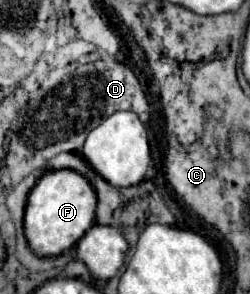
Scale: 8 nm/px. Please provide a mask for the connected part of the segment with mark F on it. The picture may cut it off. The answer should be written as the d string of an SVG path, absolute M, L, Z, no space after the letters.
M49 170L33 186L25 208L25 238L37 256L59 256L95 224L97 194L89 180L75 170Z

